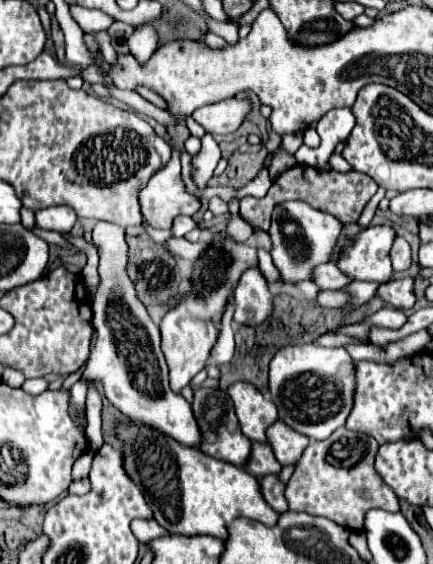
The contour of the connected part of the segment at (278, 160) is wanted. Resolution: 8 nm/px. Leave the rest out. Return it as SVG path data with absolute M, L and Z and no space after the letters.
M277 148L273 154L271 154L271 162L267 166L269 170L269 176L271 176L271 182L277 180L277 174L281 174L281 170L289 170L289 166L295 166L295 156L285 152L283 148Z

